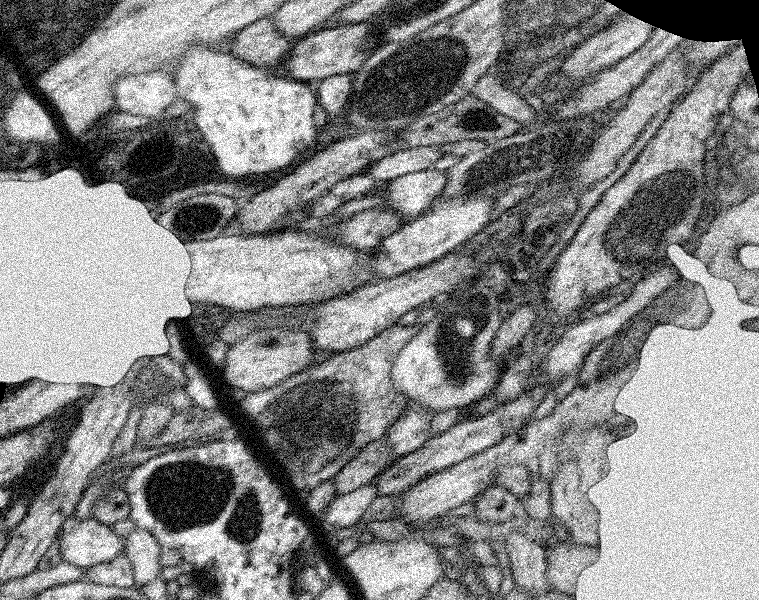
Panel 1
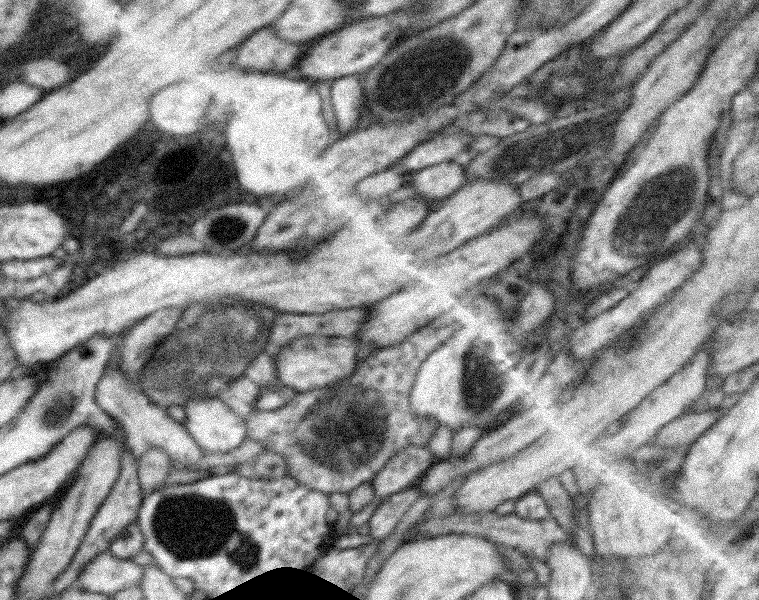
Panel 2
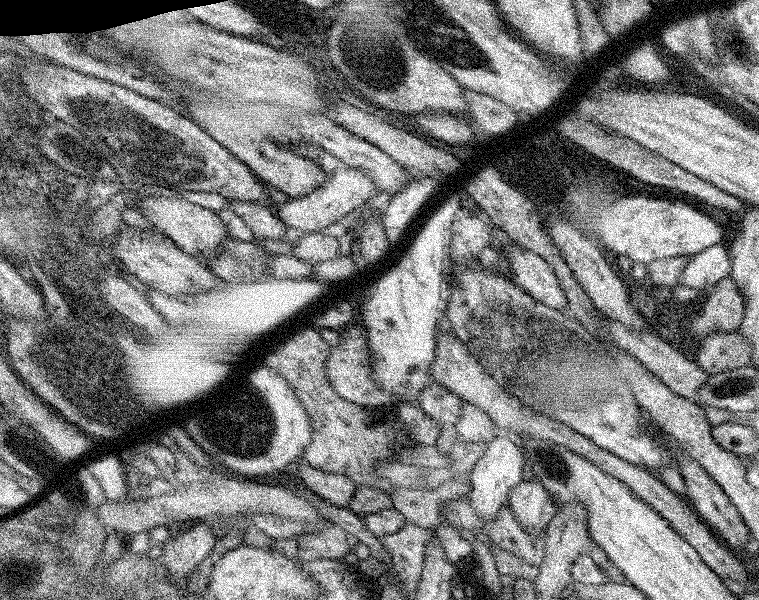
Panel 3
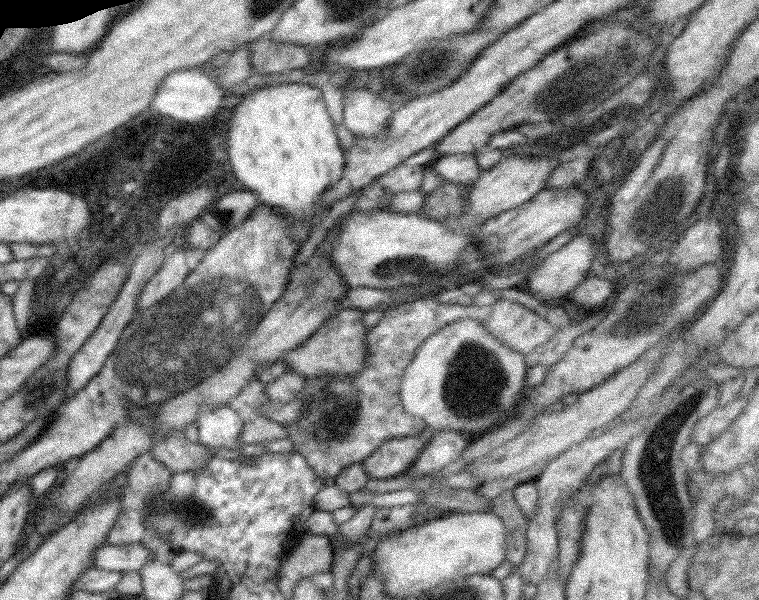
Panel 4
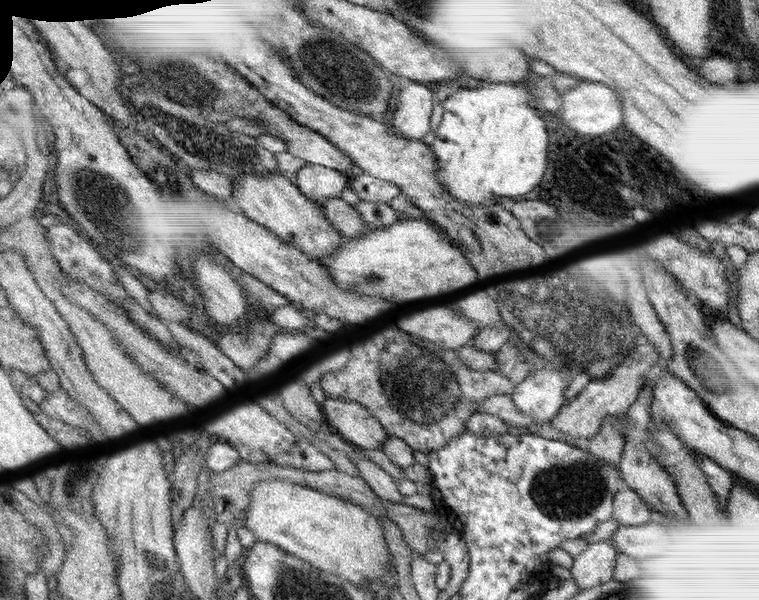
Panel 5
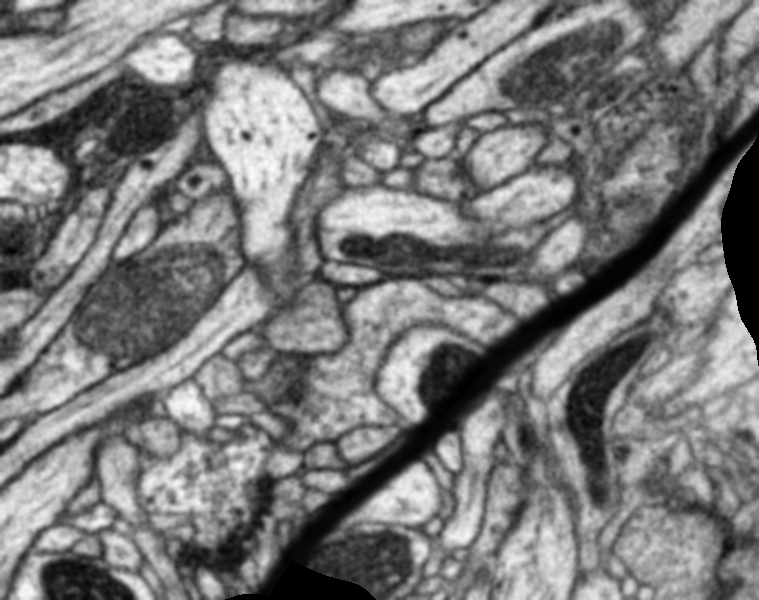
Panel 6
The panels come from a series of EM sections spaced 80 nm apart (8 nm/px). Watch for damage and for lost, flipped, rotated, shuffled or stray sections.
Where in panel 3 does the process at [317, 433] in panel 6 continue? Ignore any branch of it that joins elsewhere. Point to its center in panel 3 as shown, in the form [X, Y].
[346, 439]

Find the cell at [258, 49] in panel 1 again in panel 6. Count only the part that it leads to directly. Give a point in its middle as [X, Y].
[243, 30]

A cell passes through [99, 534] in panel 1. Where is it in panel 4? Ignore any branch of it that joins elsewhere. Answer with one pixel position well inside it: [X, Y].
[114, 558]

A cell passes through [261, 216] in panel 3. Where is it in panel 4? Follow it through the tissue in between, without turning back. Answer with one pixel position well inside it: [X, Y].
[458, 169]

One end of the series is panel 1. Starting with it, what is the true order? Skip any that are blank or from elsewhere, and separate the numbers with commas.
1, 2, 5, 4, 6, 3

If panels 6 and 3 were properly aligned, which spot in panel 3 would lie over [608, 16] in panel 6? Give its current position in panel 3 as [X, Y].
[90, 95]

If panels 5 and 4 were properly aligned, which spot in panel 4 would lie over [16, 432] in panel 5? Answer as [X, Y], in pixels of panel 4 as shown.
[747, 427]

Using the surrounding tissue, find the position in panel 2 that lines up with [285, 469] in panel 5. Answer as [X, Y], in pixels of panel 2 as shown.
[476, 517]

